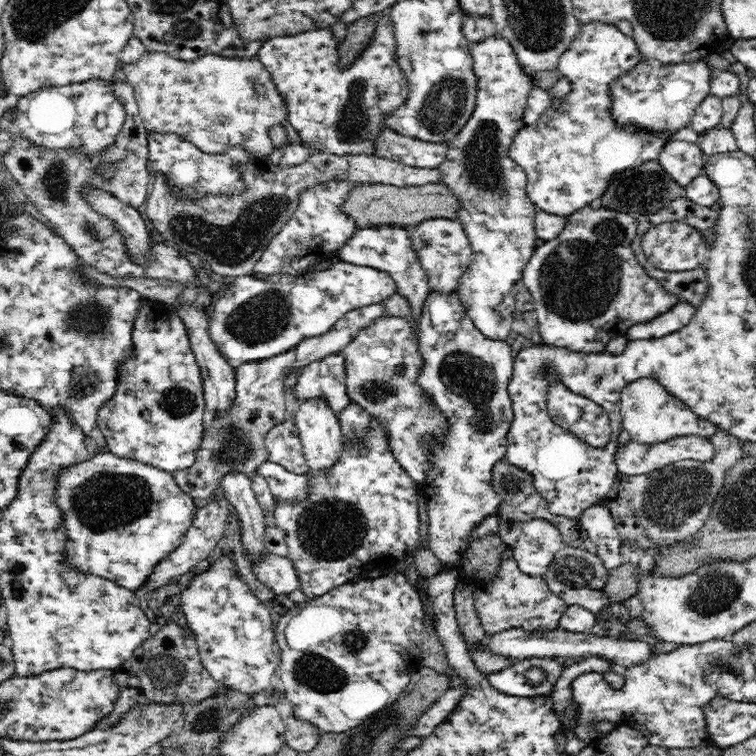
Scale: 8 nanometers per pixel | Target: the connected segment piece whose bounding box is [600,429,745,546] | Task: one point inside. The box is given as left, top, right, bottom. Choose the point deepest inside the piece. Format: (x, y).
(669, 504)

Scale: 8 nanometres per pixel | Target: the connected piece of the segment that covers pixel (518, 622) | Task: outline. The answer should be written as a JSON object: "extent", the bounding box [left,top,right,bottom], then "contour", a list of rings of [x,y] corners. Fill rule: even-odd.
{"extent":[456,544,567,637],"contour":[[[505,544],[500,554],[499,568],[488,579],[474,580],[467,578],[456,567],[458,583],[467,584],[474,595],[475,612],[489,637],[510,630],[524,630],[533,634],[552,634],[561,630],[560,619],[567,603],[552,593],[545,576],[526,574],[520,569],[515,559],[513,545]]]}

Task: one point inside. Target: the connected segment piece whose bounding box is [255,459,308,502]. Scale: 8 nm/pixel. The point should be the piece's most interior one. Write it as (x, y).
(285, 485)

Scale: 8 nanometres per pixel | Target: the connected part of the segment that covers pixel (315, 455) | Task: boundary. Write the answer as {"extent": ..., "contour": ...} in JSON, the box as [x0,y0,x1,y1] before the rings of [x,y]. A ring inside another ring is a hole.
{"extent":[294,395,343,470],"contour":[[[322,395],[300,399],[299,403],[300,408],[295,413],[294,421],[299,430],[309,470],[322,470],[322,468],[334,464],[334,460],[340,456],[340,450],[342,450],[342,441],[340,440],[343,432],[338,415]]]}

